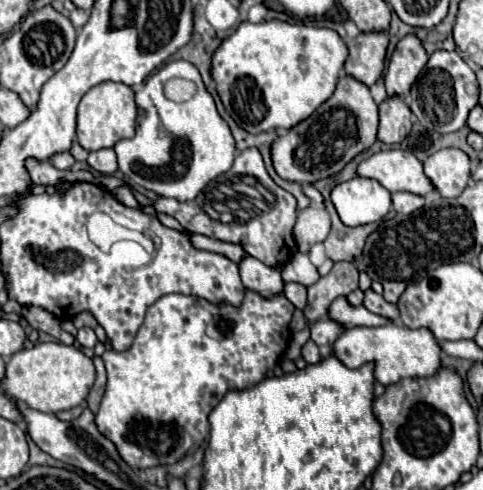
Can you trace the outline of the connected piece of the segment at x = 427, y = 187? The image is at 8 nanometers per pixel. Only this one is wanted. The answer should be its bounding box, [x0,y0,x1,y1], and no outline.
[357,150,433,196]

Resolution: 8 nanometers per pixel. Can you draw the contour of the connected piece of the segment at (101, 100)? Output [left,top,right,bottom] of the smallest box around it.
[77,82,137,150]

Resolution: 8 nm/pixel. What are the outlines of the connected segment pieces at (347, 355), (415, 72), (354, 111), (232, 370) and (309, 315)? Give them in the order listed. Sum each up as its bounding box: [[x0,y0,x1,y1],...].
[[333,322,441,386],[383,36,427,98],[273,74,377,182],[95,290,295,470],[305,262,359,322]]

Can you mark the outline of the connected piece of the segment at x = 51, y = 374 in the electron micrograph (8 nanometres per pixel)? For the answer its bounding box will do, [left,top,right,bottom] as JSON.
[3,342,95,414]

